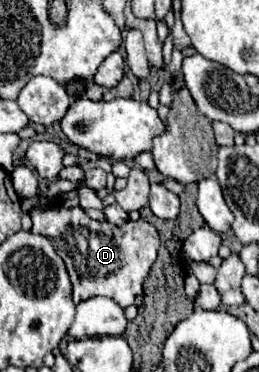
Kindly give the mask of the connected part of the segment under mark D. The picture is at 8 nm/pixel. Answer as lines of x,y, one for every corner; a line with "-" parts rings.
60,201
52,205
56,207
30,211
34,223
32,233
40,233
52,241
56,253
64,259
74,285
74,303
104,295
114,299
122,308
132,305
134,299
142,295
142,281
157,259
160,237
156,227
146,219
128,221
118,227
90,219
82,207
68,209
62,207

